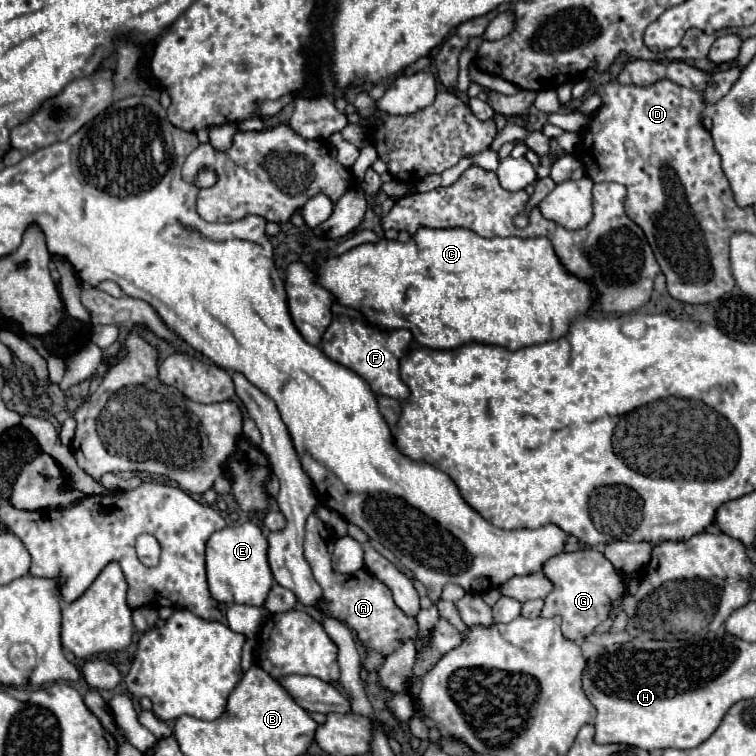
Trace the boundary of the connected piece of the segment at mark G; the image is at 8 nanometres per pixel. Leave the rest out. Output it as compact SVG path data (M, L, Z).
M582 548L572 554L556 554L542 566L544 576L552 582L552 592L544 598L544 608L540 612L542 618L562 618L562 634L568 640L582 642L590 636L598 624L608 618L608 610L612 600L624 594L624 582L614 566L604 558L602 552L592 548Z

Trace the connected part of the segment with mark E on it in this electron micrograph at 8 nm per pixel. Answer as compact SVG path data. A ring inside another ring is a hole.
M244 522L228 526L212 534L206 544L208 588L216 602L248 602L250 606L264 606L274 584L268 564L268 540L258 524Z

